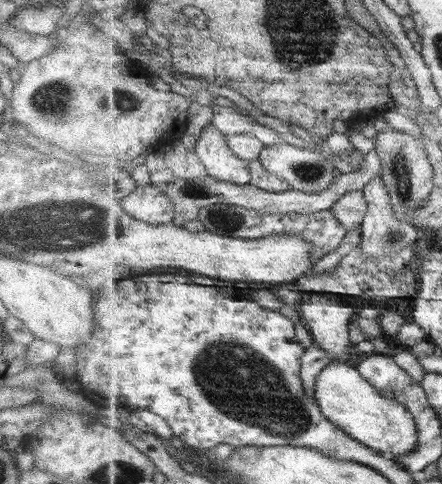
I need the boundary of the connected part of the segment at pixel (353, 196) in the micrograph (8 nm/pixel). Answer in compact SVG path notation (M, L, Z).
M351 191L343 195L332 207L334 215L348 230L358 229L369 210L368 200L363 191Z

